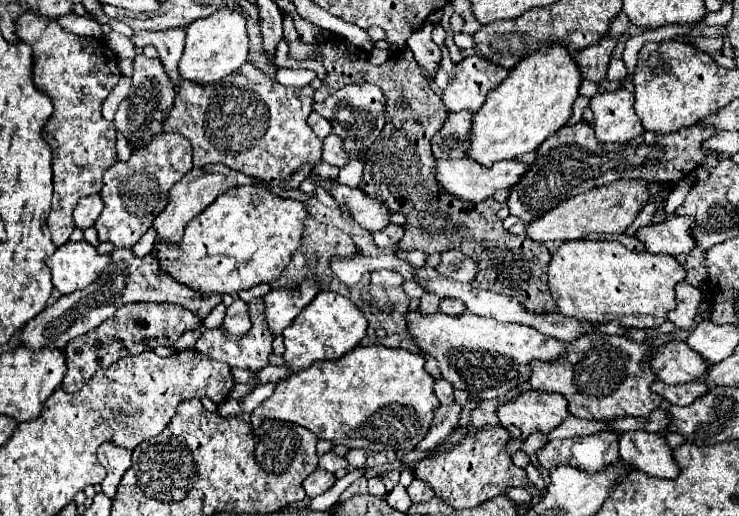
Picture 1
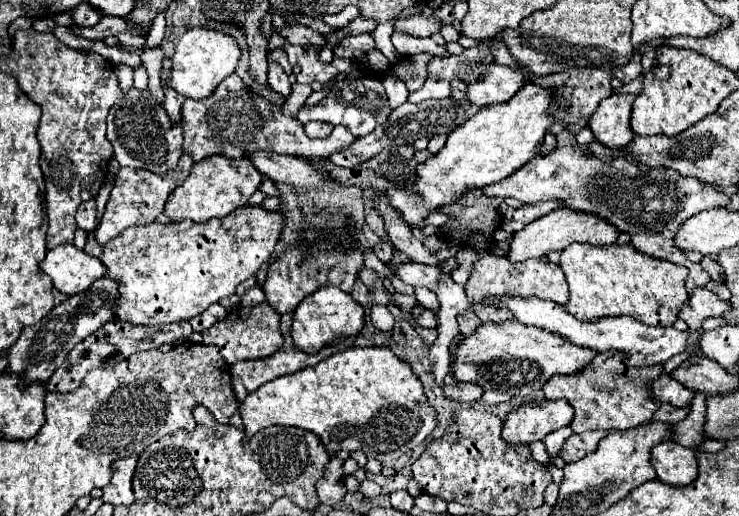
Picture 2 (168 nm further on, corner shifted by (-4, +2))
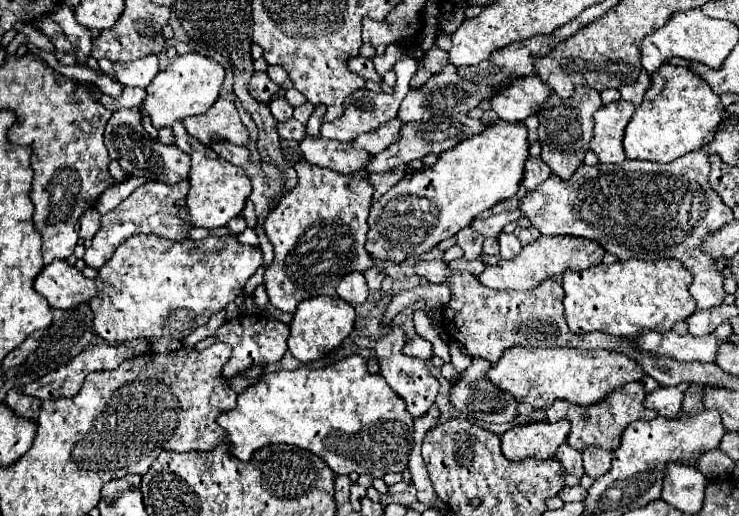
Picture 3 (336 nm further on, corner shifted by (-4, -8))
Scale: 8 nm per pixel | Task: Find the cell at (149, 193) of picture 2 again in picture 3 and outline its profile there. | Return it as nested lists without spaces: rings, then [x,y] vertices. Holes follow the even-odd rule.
[[[188,180],[180,182],[176,186],[168,186],[168,184],[160,184],[160,182],[144,182],[142,186],[138,186],[116,210],[102,216],[102,226],[96,232],[96,236],[92,238],[92,244],[86,248],[86,254],[84,254],[86,264],[98,270],[104,262],[108,262],[114,248],[136,232],[156,234],[156,236],[172,238],[172,240],[188,238],[188,230],[186,230],[188,224],[180,222],[180,218],[178,218],[178,206],[180,206],[180,202],[184,202],[186,192],[188,192]]]

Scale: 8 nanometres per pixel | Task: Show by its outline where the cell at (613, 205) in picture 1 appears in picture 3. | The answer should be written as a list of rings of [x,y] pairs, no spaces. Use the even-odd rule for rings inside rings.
[[[540,236],[532,244],[524,246],[518,256],[512,260],[498,262],[494,266],[488,266],[482,274],[478,274],[480,282],[492,290],[528,290],[536,284],[540,284],[544,278],[552,278],[554,274],[562,274],[564,270],[584,270],[594,264],[600,264],[604,258],[602,246],[598,242],[592,242],[588,238],[576,238],[576,236]]]

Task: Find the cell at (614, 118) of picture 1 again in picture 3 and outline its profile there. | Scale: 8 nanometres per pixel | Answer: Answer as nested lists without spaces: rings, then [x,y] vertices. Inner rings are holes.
[[[618,100],[600,106],[594,114],[594,138],[590,140],[590,150],[600,162],[624,162],[626,154],[622,150],[624,128],[634,114],[634,104]]]

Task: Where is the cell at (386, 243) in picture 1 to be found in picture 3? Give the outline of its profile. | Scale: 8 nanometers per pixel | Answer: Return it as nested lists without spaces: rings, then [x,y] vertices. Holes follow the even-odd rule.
[[[372,266],[370,270],[364,272],[364,276],[366,276],[366,282],[368,282],[370,290],[380,290],[382,280],[386,278],[386,274],[384,274],[384,270],[380,266]]]

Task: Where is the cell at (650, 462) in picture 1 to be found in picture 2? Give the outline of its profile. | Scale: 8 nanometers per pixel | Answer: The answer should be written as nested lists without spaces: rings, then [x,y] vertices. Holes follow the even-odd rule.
[[[662,442],[658,446],[652,448],[652,466],[656,468],[658,480],[670,486],[688,486],[696,480],[698,476],[698,460],[696,460],[696,452],[690,448],[680,446],[678,442]]]

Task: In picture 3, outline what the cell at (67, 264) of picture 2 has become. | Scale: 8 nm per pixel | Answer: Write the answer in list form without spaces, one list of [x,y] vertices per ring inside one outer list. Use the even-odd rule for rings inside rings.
[[[56,260],[42,268],[34,282],[36,292],[40,292],[52,308],[72,308],[76,304],[88,302],[96,296],[94,280],[86,278],[76,266],[66,260]]]

